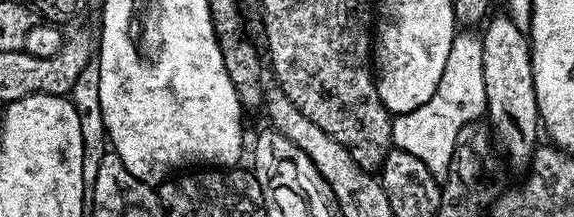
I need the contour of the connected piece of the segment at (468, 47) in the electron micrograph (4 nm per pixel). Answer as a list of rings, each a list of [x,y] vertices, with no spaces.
[[[460,32],[452,39],[450,56],[442,72],[436,94],[426,100],[414,112],[398,114],[392,119],[392,144],[395,149],[418,156],[426,168],[438,180],[443,179],[450,168],[452,154],[456,151],[458,132],[470,122],[475,122],[487,111],[486,88],[482,80],[482,48],[480,38],[472,32]]]

